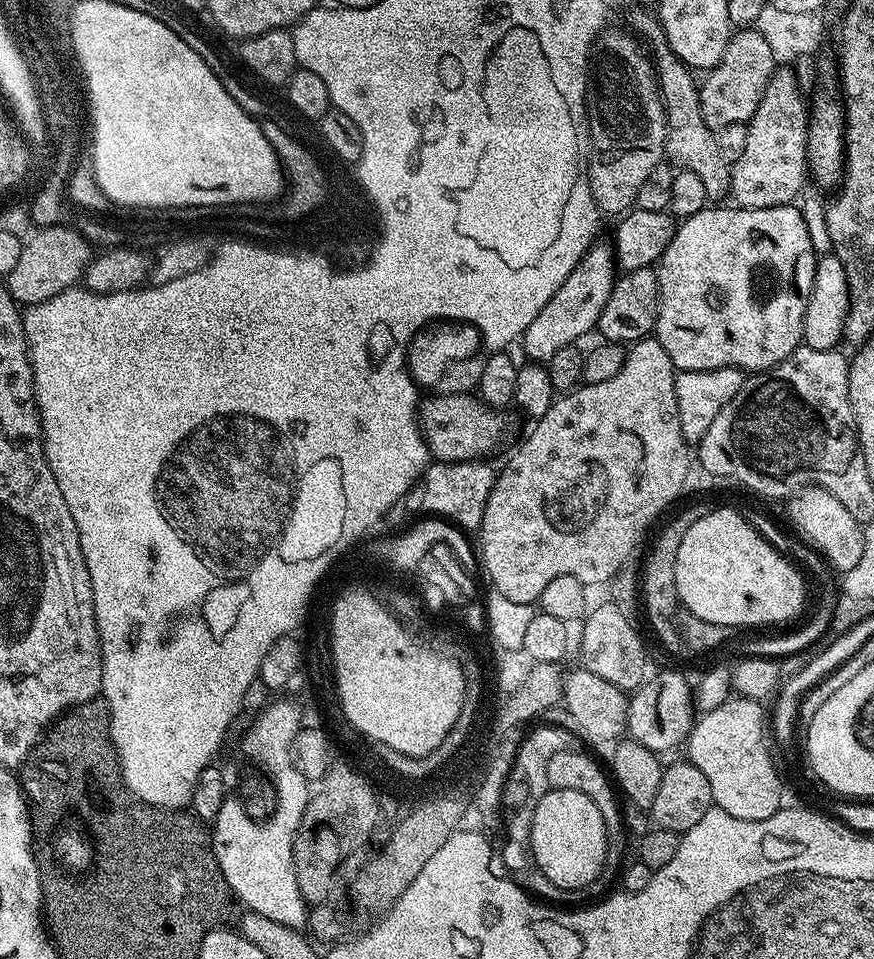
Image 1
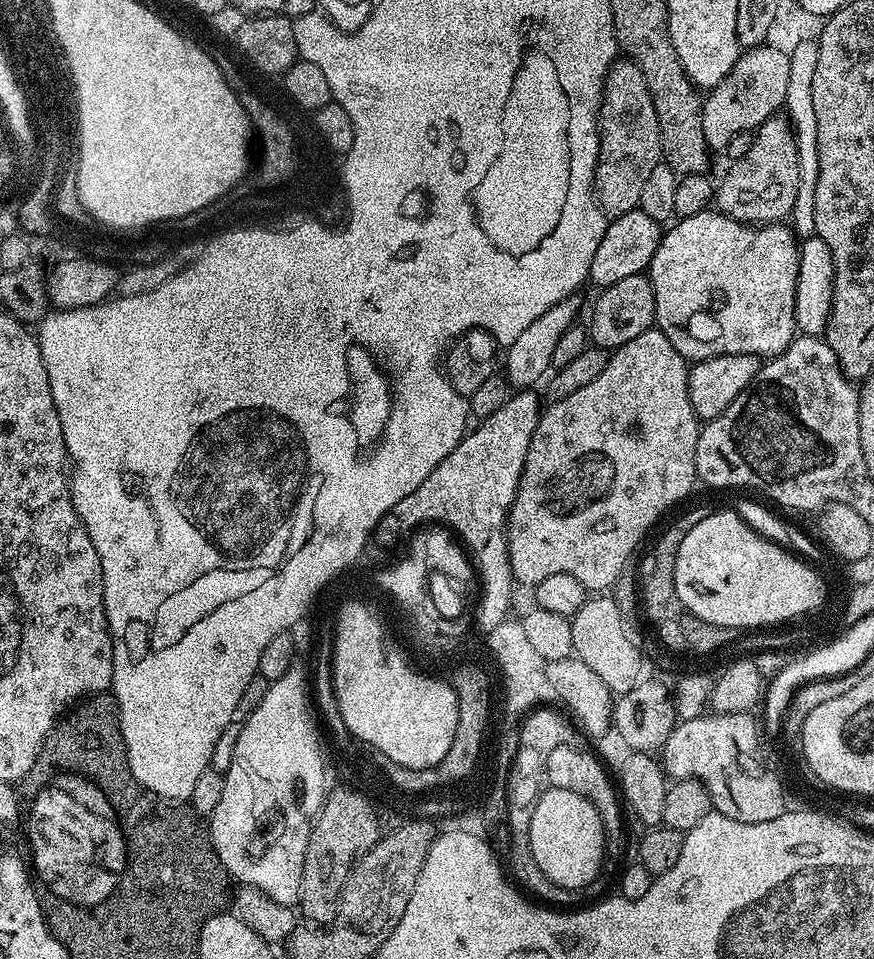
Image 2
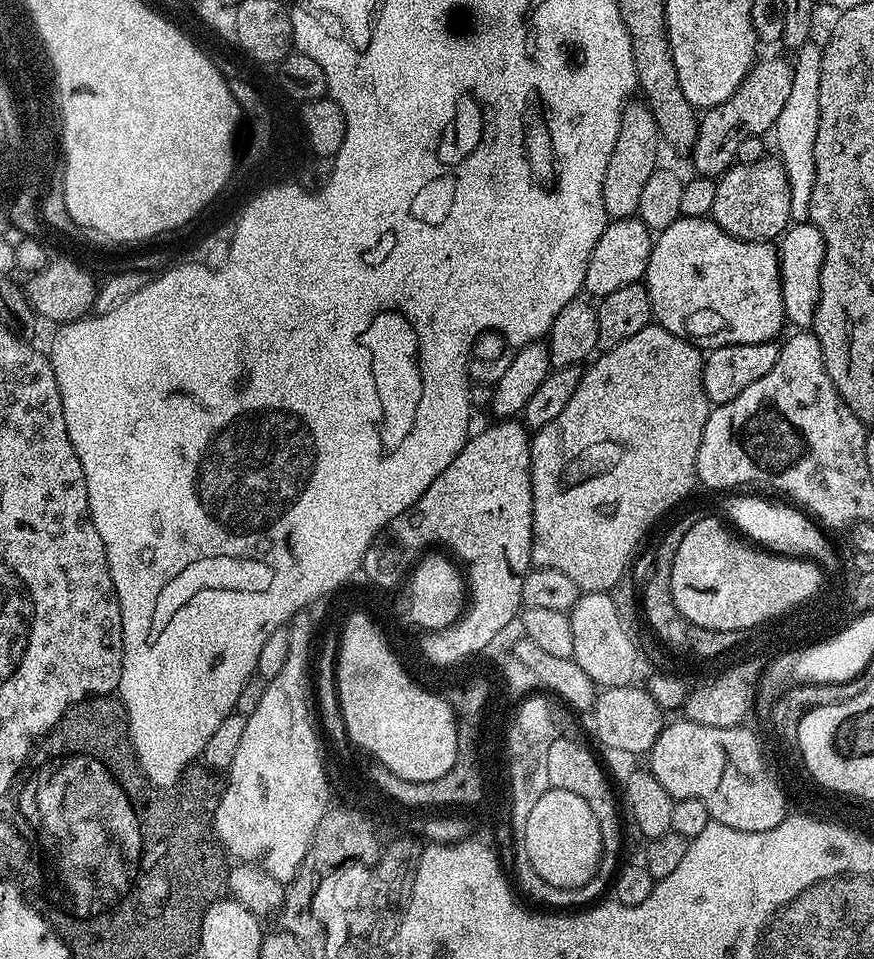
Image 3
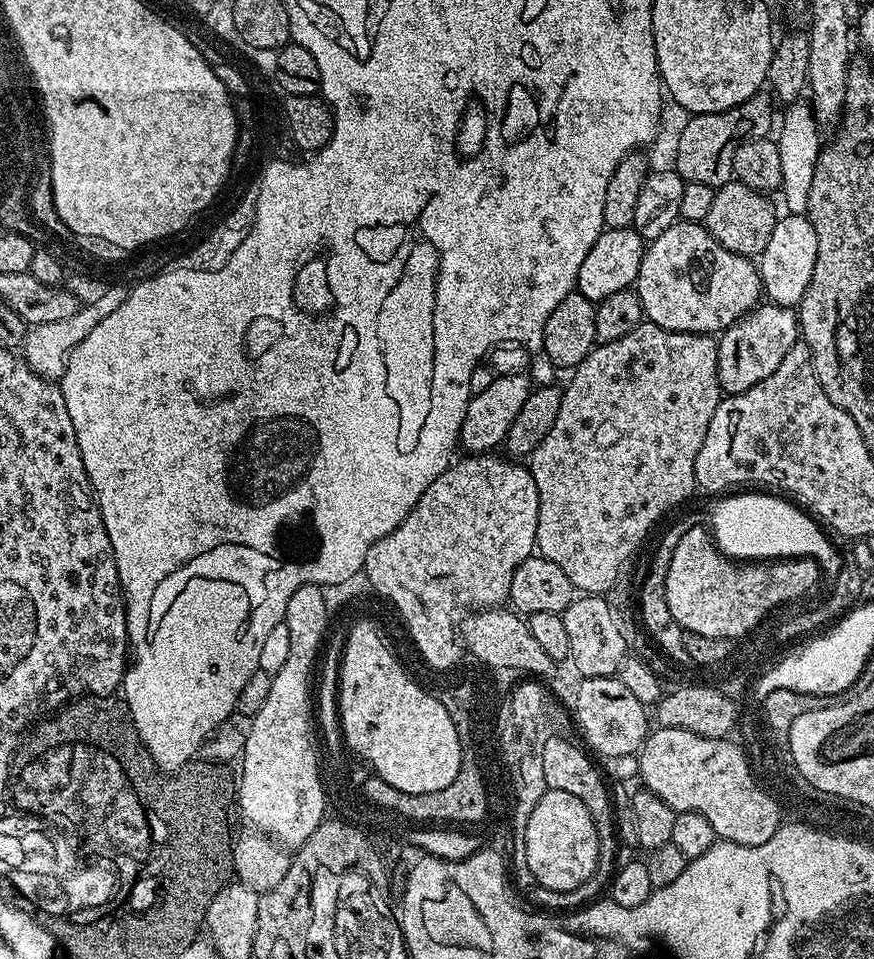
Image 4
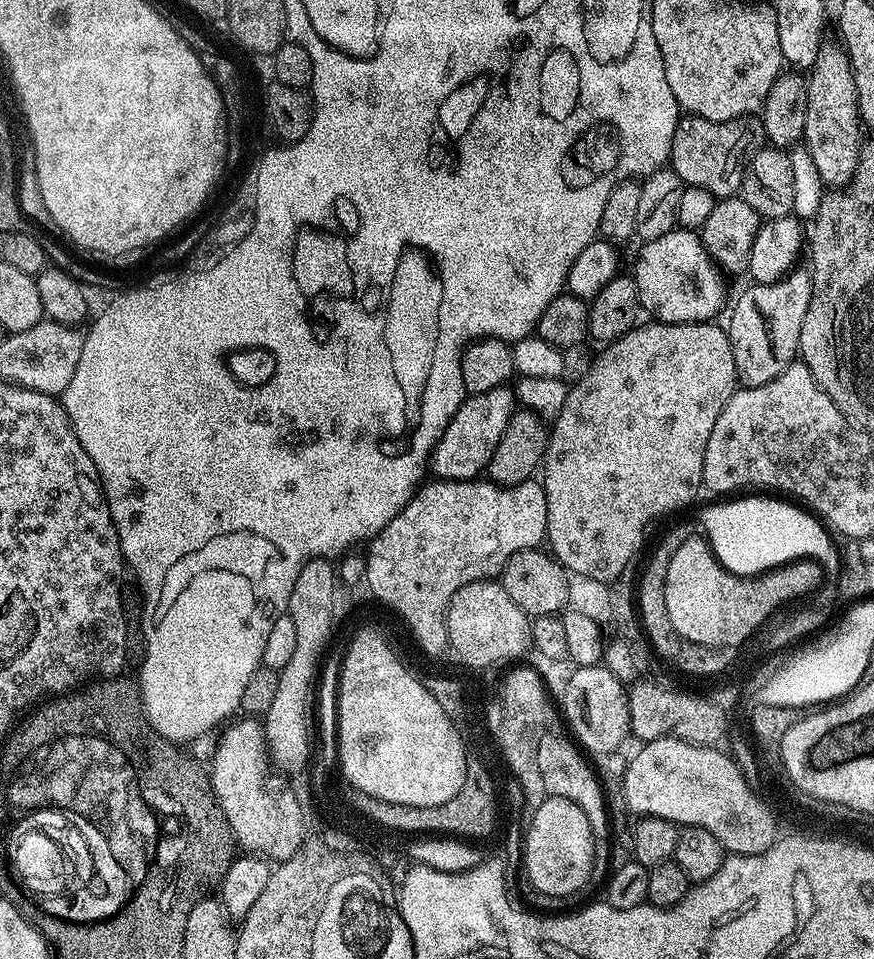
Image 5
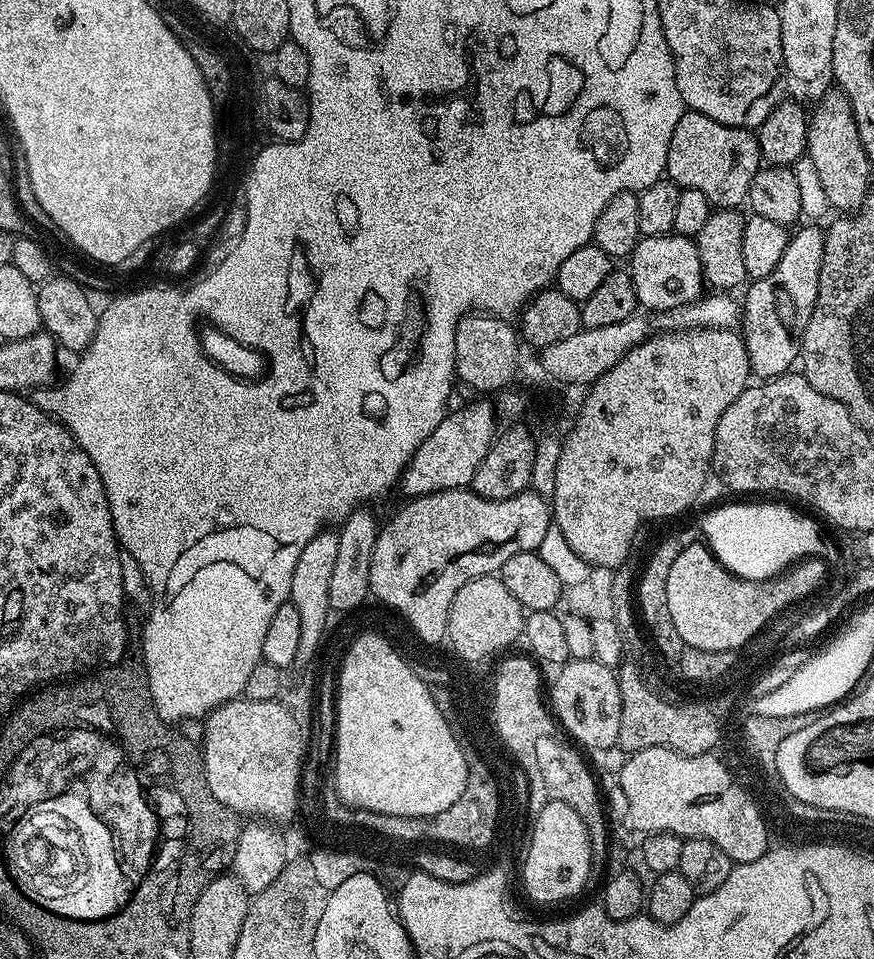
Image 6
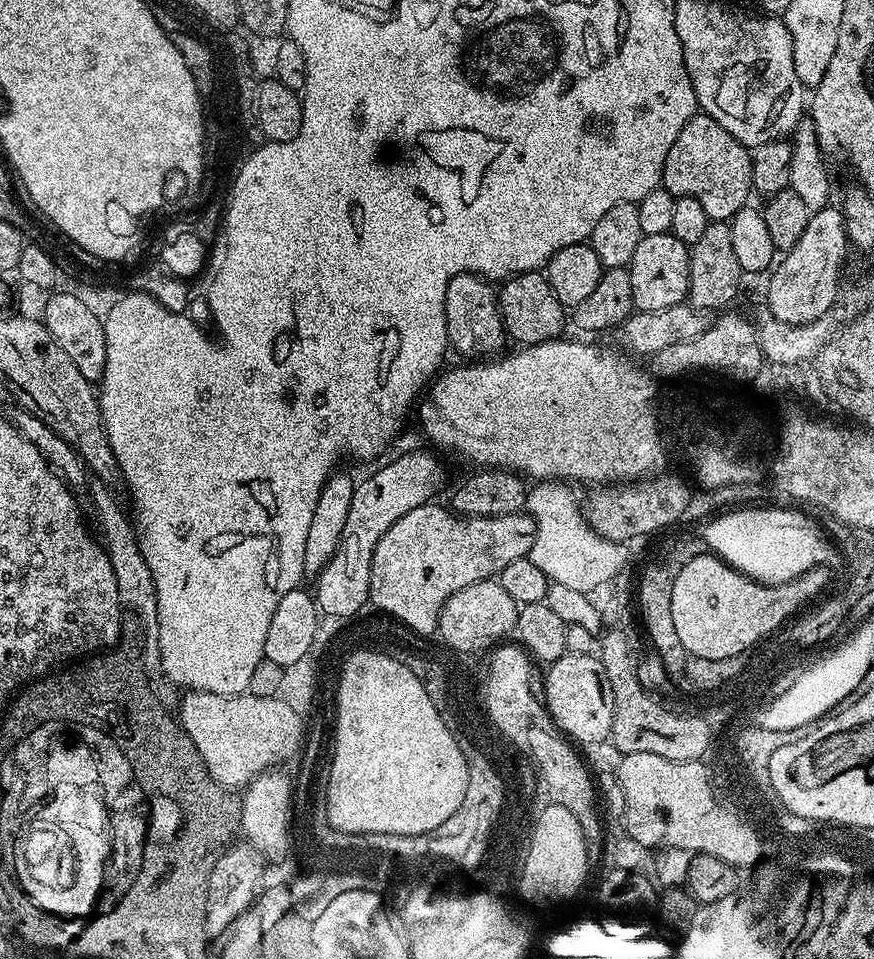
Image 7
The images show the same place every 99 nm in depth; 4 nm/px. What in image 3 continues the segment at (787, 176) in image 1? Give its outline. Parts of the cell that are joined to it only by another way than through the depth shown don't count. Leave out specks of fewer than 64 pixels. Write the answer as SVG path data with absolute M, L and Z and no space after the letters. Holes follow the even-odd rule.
M761 158L742 164L733 163L727 172L716 180L714 206L711 219L726 234L739 240L763 240L772 242L789 227L792 220L790 210L790 182L779 159Z

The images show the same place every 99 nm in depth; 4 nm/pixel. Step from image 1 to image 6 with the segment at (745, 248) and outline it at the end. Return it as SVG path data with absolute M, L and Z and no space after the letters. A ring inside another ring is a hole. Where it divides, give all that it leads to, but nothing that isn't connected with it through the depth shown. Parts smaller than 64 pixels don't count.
M675 234L645 236L637 240L630 263L636 303L641 309L649 308L649 313L665 312L692 304L705 291L704 271L698 258L695 239Z

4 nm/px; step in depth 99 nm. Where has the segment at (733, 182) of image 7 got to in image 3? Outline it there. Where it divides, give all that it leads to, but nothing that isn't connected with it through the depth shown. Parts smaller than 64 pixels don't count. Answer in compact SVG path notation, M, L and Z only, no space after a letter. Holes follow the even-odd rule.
M757 59L736 93L726 98L726 102L707 109L699 117L700 129L690 149L695 171L702 176L719 177L736 160L738 142L751 136L771 133L776 127L778 114L782 114L782 106L786 106L786 97L790 94L793 82L794 74L789 61Z

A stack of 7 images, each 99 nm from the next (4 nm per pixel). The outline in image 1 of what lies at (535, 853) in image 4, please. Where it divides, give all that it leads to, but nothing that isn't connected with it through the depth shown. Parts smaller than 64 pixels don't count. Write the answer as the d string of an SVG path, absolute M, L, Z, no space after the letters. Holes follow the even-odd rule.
M554 790L538 802L533 812L532 848L535 867L560 888L577 890L592 884L605 871L604 860L608 857L608 827L602 822L602 814L584 792L578 790Z

